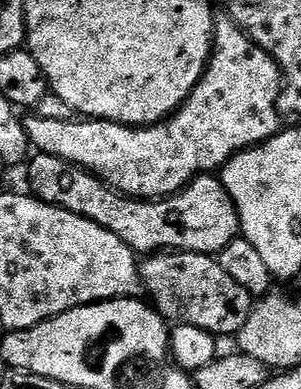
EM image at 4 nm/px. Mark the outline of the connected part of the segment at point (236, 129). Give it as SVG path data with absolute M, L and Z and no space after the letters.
M221 17L213 25L213 51L209 54L203 77L186 97L183 106L178 107L168 119L151 127L128 127L122 123L88 117L74 117L67 121L30 117L24 120L24 124L30 148L34 152L59 157L63 163L97 176L108 187L131 199L167 199L182 191L198 175L220 172L237 152L266 143L282 130L283 119L277 109L282 86L281 70L274 59L263 48L256 47L233 24L232 19Z

